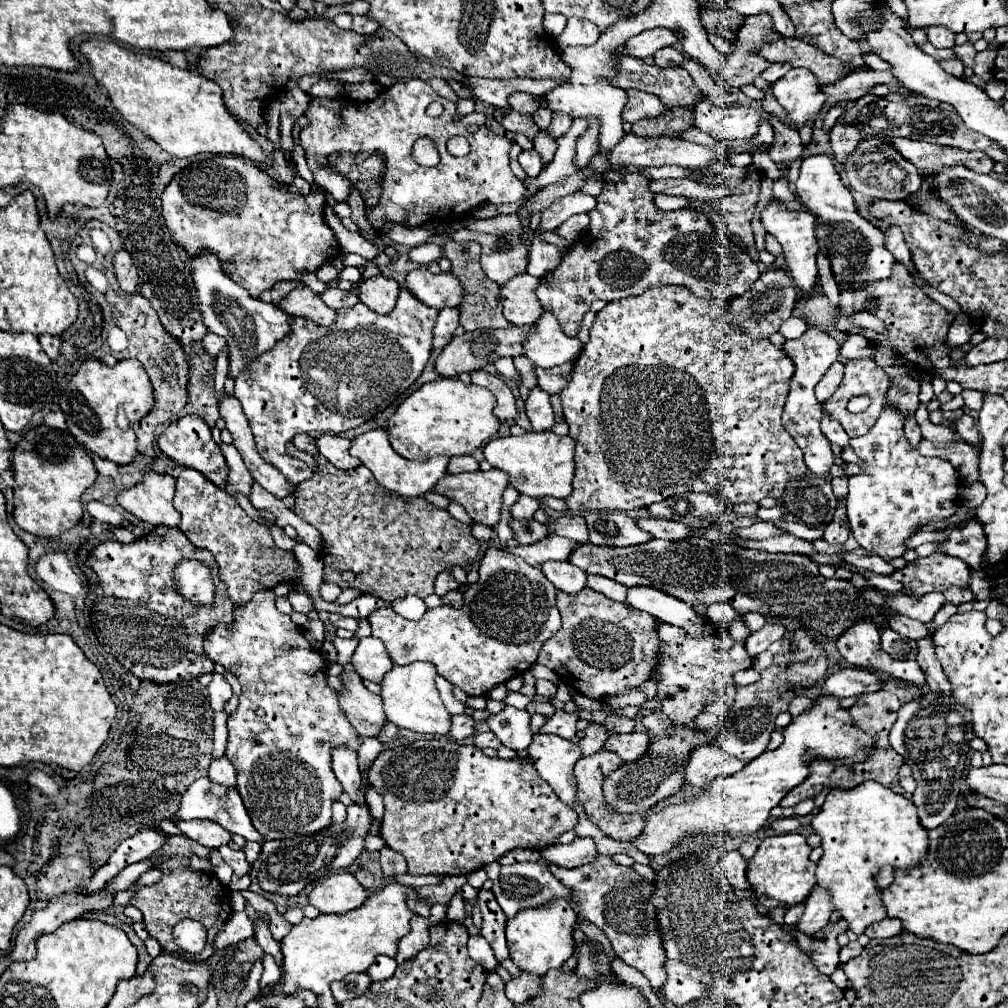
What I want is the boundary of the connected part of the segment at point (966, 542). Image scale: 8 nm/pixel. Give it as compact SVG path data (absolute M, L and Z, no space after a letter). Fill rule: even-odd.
M966 519L960 523L952 523L942 529L946 535L944 543L936 543L936 551L960 557L970 569L982 565L986 555L986 533L982 523L974 519Z

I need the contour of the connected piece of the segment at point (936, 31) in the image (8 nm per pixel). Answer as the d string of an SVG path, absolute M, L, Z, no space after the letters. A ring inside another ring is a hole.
M930 27L930 31L926 31L928 35L928 41L934 45L934 47L954 47L954 33L952 31L946 31L944 27Z

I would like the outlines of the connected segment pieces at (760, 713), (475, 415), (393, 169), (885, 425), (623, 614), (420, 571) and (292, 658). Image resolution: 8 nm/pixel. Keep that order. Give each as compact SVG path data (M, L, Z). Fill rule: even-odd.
M806 631L784 635L782 649L780 653L774 655L774 665L760 673L760 681L746 685L746 687L736 687L734 703L726 719L720 723L720 733L716 739L718 745L726 753L742 759L744 763L750 763L752 759L756 759L760 753L766 751L770 733L774 731L776 715L788 709L788 703L782 703L778 697L790 689L810 687L818 683L818 679L826 675L826 669L828 665L826 665L826 653L822 645L818 645Z
M440 377L424 383L410 397L406 397L388 421L388 437L392 449L404 459L424 461L434 455L470 455L474 449L490 441L500 429L494 419L494 395L478 385L464 385L454 377Z
M422 79L398 81L392 87L384 89L374 101L368 101L362 105L352 101L350 97L322 99L322 97L310 95L310 103L304 115L308 117L310 125L300 131L300 145L306 151L308 167L312 169L316 183L332 197L336 197L336 201L348 201L352 183L348 177L328 167L330 153L359 153L365 149L367 152L378 150L386 153L386 159L388 159L386 177L390 177L390 181L384 181L380 203L376 207L366 207L370 225L380 235L386 233L384 221L390 221L394 225L404 225L404 227L418 227L436 217L439 223L451 219L456 222L480 203L486 203L486 201L496 205L520 203L520 199L526 197L524 183L516 179L516 175L510 169L508 153L512 143L506 137L500 137L486 127L484 113L470 113L456 119L456 105L448 99L442 99ZM432 101L438 101L444 105L444 113L440 117L426 115L426 107ZM472 123L480 125L478 133L466 131L466 127ZM454 135L464 135L472 145L472 151L468 153L468 157L452 157L446 151L446 143ZM418 137L434 137L442 153L442 161L436 167L422 167L412 159L412 145ZM346 142L355 142L355 150L354 146L342 146L346 145ZM335 147L338 148L335 150Z
M884 407L876 425L866 435L850 439L850 447L866 461L866 467L848 479L846 515L860 547L882 559L900 557L906 551L904 539L914 535L920 525L946 519L954 515L958 507L958 471L954 471L948 459L924 457L912 449L902 425L898 411Z
M588 587L576 595L558 591L556 607L562 615L562 629L542 645L540 657L536 663L542 663L542 665L550 667L554 673L558 673L560 679L570 689L576 689L578 693L582 693L594 701L606 701L614 695L624 695L630 689L652 679L652 675L656 673L658 663L660 663L660 639L658 639L660 623L652 615L638 611L626 603L612 601L606 595L596 593Z
M296 435L292 443L308 451L316 457L320 469L314 473L312 479L302 481L298 485L298 495L296 495L296 507L294 513L308 521L312 527L316 527L324 539L324 583L334 583L344 587L356 587L362 593L376 595L384 601L394 601L406 595L418 595L418 597L428 597L434 593L434 581L436 575L442 569L450 569L450 565L460 565L468 567L474 563L478 557L480 545L478 539L472 535L470 527L466 523L460 523L454 519L446 509L438 509L430 501L422 499L402 499L400 495L390 495L386 487L378 485L374 475L368 471L368 467L360 465L352 471L342 471L334 467L330 461L322 459L314 451L314 439L308 435ZM342 571L354 571L356 581L354 583L344 583L342 581Z
M258 591L258 595L254 595L252 601L244 603L242 607L234 607L234 625L226 627L226 625L216 625L208 631L206 639L204 639L204 651L206 655L214 661L214 663L222 663L232 675L238 677L240 685L242 685L242 695L240 695L240 703L234 715L228 717L228 747L226 747L226 757L230 759L230 763L236 769L236 777L238 777L238 793L248 809L248 815L256 827L256 831L268 841L268 839L292 839L292 837L302 837L302 835L314 835L322 829L326 829L332 823L332 803L340 799L342 785L338 783L338 779L334 777L332 771L332 749L336 747L348 747L352 751L358 751L362 745L362 737L358 735L358 731L350 725L350 721L346 721L344 711L340 709L340 701L338 701L338 693L336 689L332 689L328 685L328 673L324 667L328 667L328 661L324 659L322 651L312 649L312 645L308 643L308 639L302 635L304 631L292 623L292 619L284 613L280 613L276 609L276 595L272 591ZM256 709L266 709L264 717L256 715Z

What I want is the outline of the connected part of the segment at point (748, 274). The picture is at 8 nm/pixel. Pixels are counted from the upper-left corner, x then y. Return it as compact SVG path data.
M626 175L626 181L618 185L604 185L604 191L596 197L598 205L594 211L590 211L590 227L588 227L588 239L578 241L572 245L572 249L564 255L562 263L554 273L548 273L540 279L536 287L536 297L540 299L542 307L556 315L560 321L560 327L564 335L576 337L578 329L582 325L582 317L590 309L594 299L614 301L624 299L630 295L642 295L650 287L658 287L664 283L672 285L684 285L690 287L698 297L718 297L718 299L730 299L734 295L746 293L760 277L758 263L736 243L732 243L728 237L724 237L708 223L706 215L696 213L692 209L682 211L662 211L654 207L654 197L650 191L646 191L648 181L642 177Z

